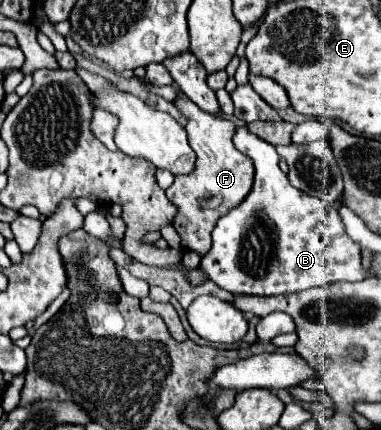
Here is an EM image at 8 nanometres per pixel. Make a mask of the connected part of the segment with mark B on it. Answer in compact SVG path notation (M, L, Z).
M246 126L234 134L234 146L252 158L256 168L254 188L246 200L222 216L212 230L212 250L200 266L220 288L244 296L278 296L312 286L364 280L360 246L350 240L338 210L290 186L278 168L278 152L268 142L250 134Z

